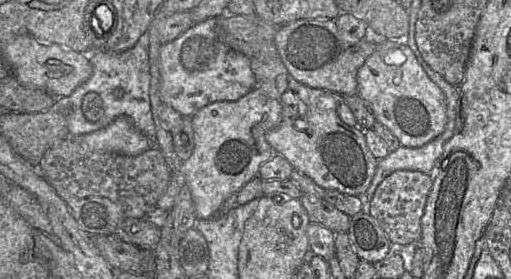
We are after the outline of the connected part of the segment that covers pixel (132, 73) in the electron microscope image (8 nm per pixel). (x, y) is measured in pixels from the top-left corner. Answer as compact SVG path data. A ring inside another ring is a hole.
M147 31L139 38L137 43L129 50L123 52L110 52L100 50L88 52L93 73L87 81L79 85L69 96L56 98L52 109L63 115L70 135L80 136L98 131L108 126L114 119L119 116L127 116L134 127L148 137L155 145L156 125L153 119L150 104L150 64L149 64L149 35ZM120 88L124 91L121 99L113 96L113 90Z

